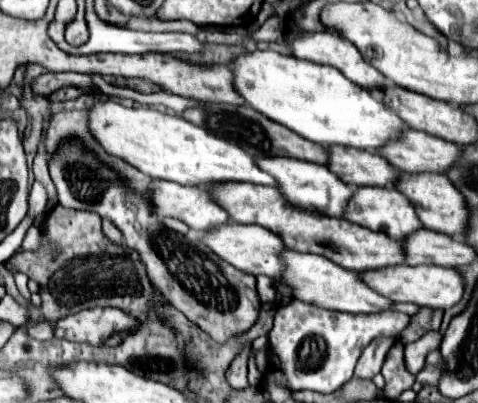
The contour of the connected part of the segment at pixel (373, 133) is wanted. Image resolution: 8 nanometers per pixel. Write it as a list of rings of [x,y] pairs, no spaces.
[[[254,50],[236,56],[230,68],[234,74],[232,84],[248,106],[316,144],[376,150],[404,130],[404,122],[398,120],[396,112],[388,110],[370,90],[352,84],[332,66],[320,66],[274,50]]]

